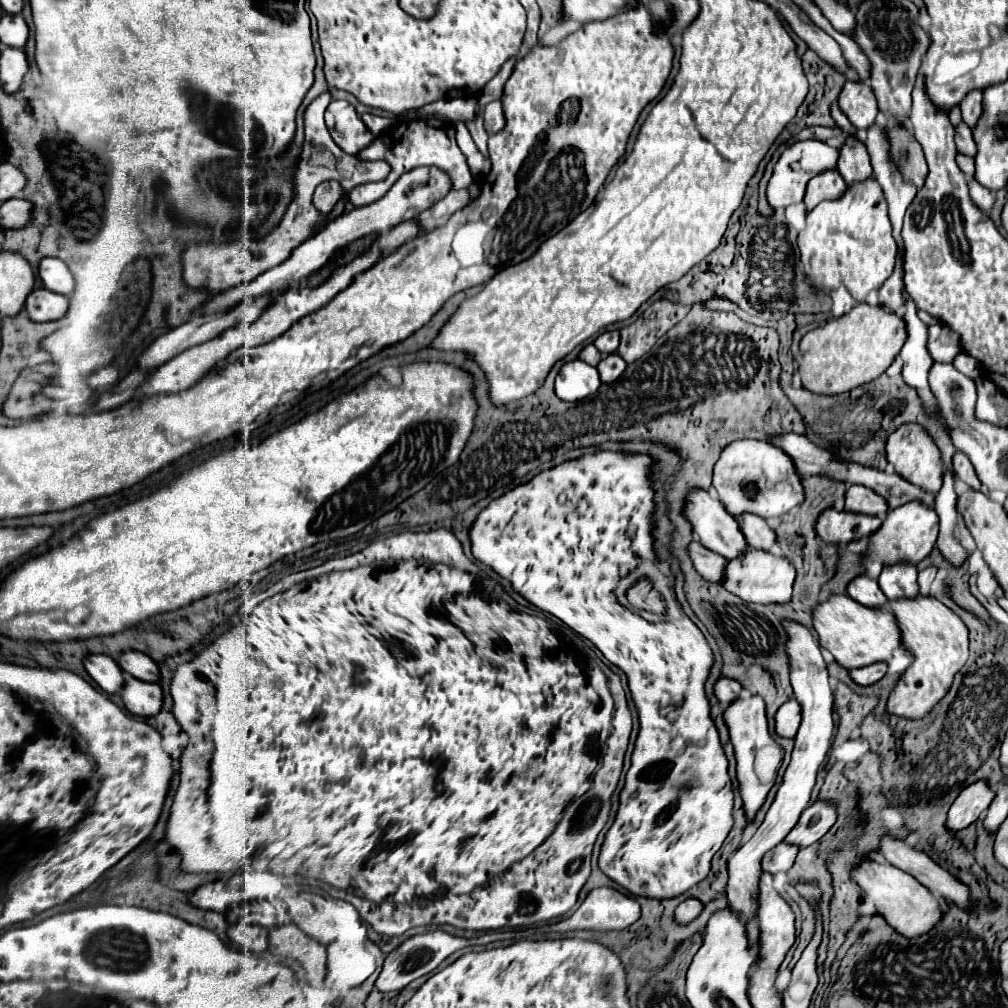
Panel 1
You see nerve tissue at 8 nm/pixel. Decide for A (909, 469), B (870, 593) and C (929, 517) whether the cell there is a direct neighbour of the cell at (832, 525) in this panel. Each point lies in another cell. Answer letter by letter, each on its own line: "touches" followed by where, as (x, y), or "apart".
A: apart
B: apart
C: touches (876, 529)

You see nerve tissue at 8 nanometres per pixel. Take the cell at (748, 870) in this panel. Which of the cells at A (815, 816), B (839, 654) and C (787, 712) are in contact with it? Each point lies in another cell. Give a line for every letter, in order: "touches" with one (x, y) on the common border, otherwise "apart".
A: touches (796, 821)
B: touches (818, 643)
C: touches (799, 714)

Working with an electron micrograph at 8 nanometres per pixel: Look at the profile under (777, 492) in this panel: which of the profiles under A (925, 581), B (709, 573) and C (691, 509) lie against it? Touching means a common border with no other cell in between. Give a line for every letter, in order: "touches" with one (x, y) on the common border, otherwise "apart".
A: apart
B: apart
C: touches (724, 506)

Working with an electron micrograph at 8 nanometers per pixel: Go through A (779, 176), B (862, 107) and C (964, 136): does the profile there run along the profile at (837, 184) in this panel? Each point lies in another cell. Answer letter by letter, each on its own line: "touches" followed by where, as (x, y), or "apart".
A: touches (812, 178)
B: apart
C: apart

